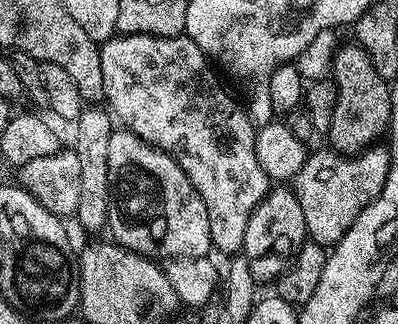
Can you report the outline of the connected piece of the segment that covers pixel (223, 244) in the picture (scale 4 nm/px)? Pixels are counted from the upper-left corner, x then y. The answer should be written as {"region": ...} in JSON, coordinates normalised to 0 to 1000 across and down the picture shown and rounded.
{"region":[[[309,105],[269,120],[266,130],[251,133],[251,145],[249,201],[259,210],[259,290],[266,306],[274,299],[269,327],[279,343],[281,361],[307,392],[339,407],[339,420],[349,420],[359,432],[369,432],[389,457],[435,478],[437,494],[450,506],[450,519],[460,519],[460,531],[475,546],[480,568],[490,568],[500,605],[510,605],[510,630],[520,630],[520,679],[530,679],[533,769],[538,775],[558,772],[565,790],[608,781],[621,685],[631,673],[633,654],[641,651],[643,636],[663,617],[666,602],[681,583],[681,552],[671,531],[653,515],[651,494],[643,491],[646,401],[636,367],[626,361],[623,336],[608,318],[603,327],[580,293],[545,278],[545,241],[525,219],[525,204],[530,207],[528,182],[518,179],[515,164],[500,148],[500,136],[490,136],[490,123],[462,111],[402,117],[387,105]]]}

